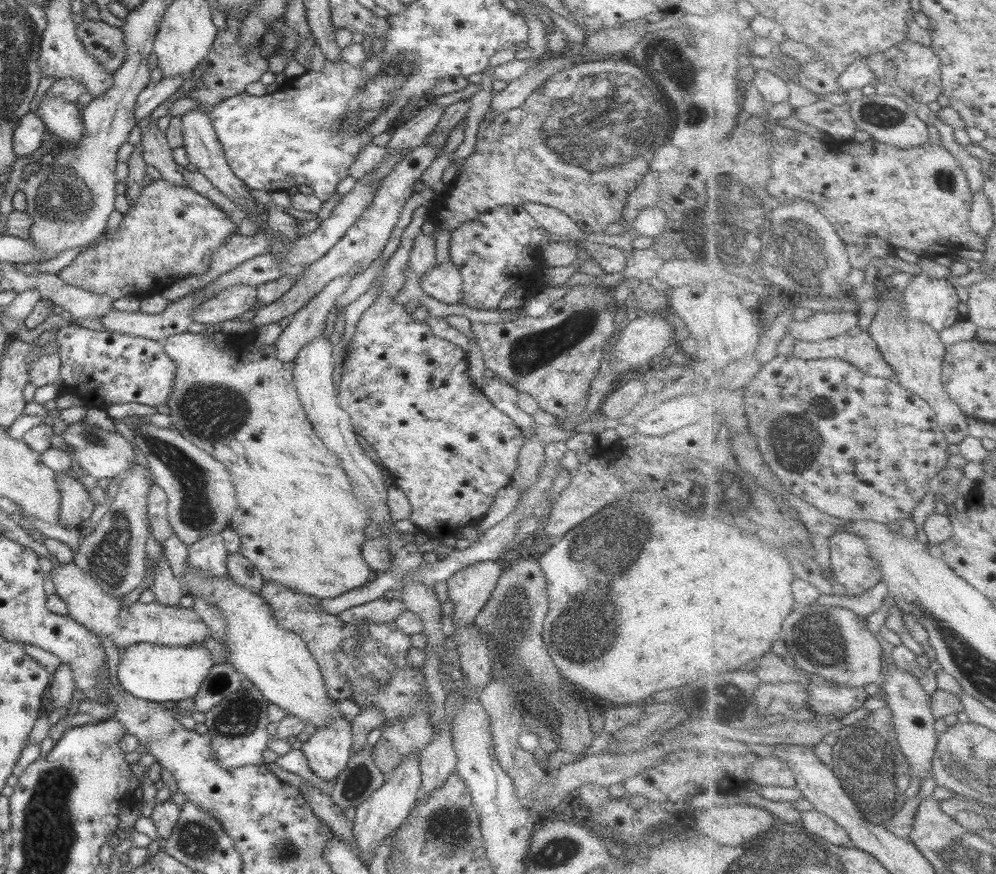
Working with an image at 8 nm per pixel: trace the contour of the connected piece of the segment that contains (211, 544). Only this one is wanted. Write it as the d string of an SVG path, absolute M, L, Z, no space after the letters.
M212 534L189 545L188 563L197 569L202 569L205 575L223 577L228 575L225 542L221 534Z

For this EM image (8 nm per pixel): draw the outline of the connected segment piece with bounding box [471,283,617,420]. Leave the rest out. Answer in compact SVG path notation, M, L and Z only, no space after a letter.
M591 283L590 285L577 285L573 286L564 297L554 301L547 313L541 317L530 317L526 314L521 314L517 319L512 321L504 321L502 323L472 323L471 330L476 337L476 344L481 348L481 353L484 355L484 364L486 364L487 373L500 377L502 381L506 381L510 387L513 387L520 394L522 392L528 393L532 396L536 402L538 402L539 408L542 411L552 415L554 418L559 418L561 420L568 419L570 417L577 417L581 414L584 414L587 406L587 399L589 398L589 391L591 389L590 383L599 373L601 367L600 362L605 360L603 358L604 354L602 353L604 345L607 343L607 340L610 338L612 333L615 330L616 324L614 324L614 319L616 315L615 305L611 304L614 300L613 292L614 285L597 285L596 283Z

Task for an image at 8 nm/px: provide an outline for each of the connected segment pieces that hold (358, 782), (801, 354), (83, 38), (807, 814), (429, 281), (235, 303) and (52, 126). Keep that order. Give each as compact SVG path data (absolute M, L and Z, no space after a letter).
M368 746L353 753L336 777L331 797L342 810L357 808L384 784L386 774L376 766L371 751Z
M859 327L828 340L818 342L799 340L796 356L804 360L842 359L854 363L856 368L868 372L870 376L898 380L896 370L884 360L871 331L864 331Z
M86 20L77 27L76 37L84 50L108 72L113 73L118 70L126 52L122 30L109 26L103 21L92 20Z
M816 808L804 811L802 822L803 826L811 833L822 836L822 838L834 845L847 848L856 847L847 828L844 828L837 820Z
M451 261L437 264L420 278L426 294L446 304L463 304L463 278Z
M237 284L223 290L217 298L199 304L191 315L193 322L220 324L248 312L257 301L257 287Z
M45 93L36 112L44 126L58 140L64 138L76 144L83 137L81 112L75 103L64 97L49 97Z

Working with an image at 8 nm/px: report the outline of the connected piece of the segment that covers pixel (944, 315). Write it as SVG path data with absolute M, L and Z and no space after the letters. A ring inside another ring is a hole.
M921 273L911 279L901 297L905 306L905 313L909 319L918 319L931 324L938 332L952 328L958 324L963 316L960 314L960 296L954 284L945 278L931 278Z

